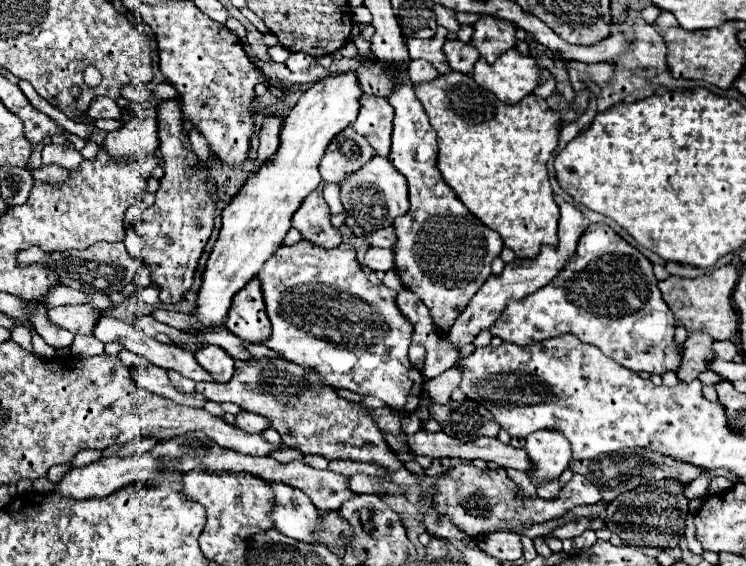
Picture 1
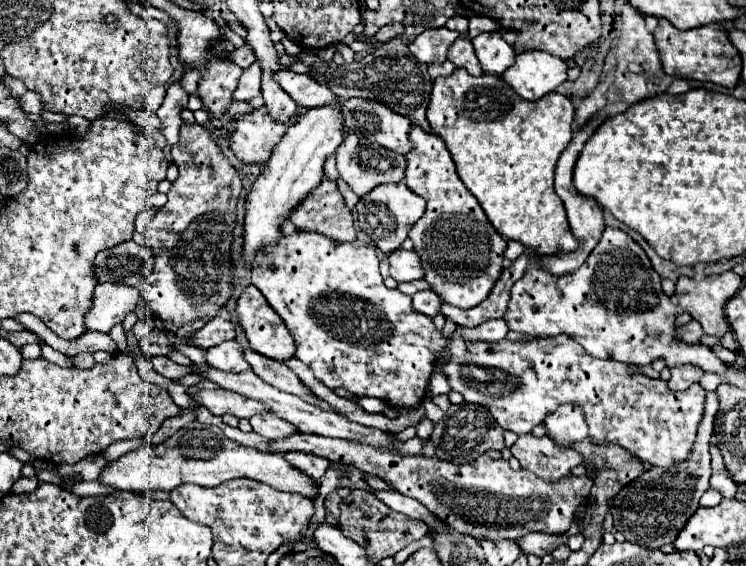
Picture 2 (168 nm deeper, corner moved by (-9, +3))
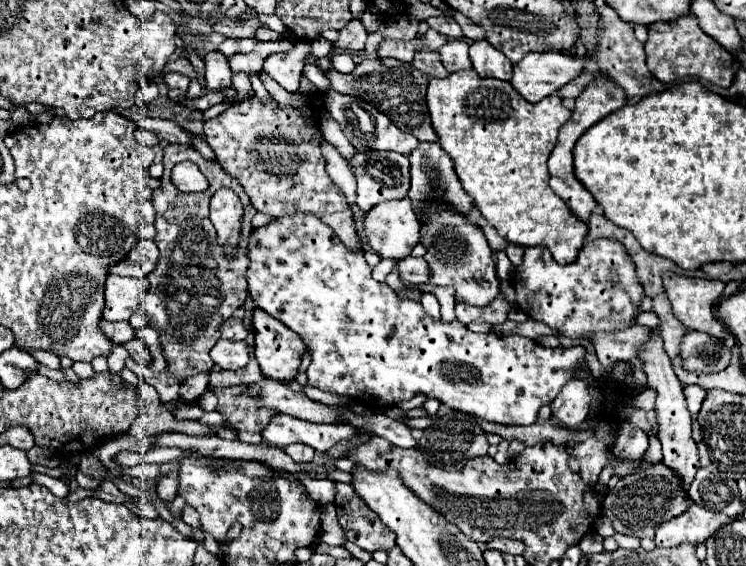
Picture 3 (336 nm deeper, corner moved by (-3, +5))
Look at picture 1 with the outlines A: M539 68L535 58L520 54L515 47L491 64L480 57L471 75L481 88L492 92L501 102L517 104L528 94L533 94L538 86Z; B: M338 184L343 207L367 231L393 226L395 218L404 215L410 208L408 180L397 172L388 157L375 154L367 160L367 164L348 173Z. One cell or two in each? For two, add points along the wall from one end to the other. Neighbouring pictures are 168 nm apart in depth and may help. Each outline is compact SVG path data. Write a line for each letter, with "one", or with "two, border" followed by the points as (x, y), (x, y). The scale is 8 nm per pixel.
A: one
B: one

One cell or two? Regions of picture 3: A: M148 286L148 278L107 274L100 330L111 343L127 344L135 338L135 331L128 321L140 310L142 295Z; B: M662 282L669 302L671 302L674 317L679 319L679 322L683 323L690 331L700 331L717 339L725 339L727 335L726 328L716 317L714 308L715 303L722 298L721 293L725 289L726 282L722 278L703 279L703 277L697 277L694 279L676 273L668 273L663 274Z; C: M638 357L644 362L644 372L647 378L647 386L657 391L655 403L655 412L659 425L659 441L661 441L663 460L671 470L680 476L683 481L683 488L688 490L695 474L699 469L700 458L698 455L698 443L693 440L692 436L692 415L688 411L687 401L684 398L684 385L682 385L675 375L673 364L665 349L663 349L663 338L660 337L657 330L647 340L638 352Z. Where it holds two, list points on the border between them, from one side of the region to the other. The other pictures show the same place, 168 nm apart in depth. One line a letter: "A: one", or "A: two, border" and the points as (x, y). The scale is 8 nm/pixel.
A: two, border (102, 319), (115, 321), (127, 321)
B: one
C: one

